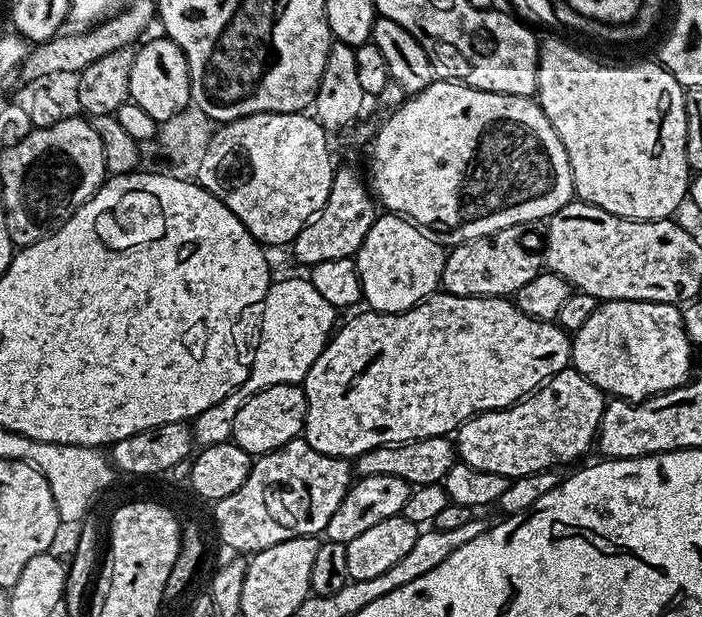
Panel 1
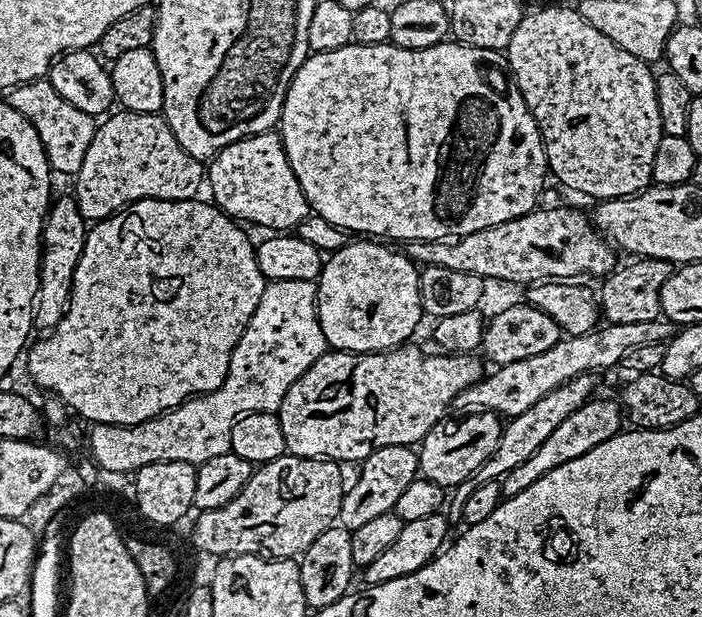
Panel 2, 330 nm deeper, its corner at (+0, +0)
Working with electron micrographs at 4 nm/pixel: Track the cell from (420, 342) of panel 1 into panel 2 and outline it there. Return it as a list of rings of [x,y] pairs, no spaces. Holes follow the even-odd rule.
[[[401,346],[398,348],[389,348],[386,352],[325,351],[324,355],[319,356],[314,362],[314,366],[310,366],[310,370],[306,370],[306,374],[302,374],[302,378],[298,378],[298,382],[294,382],[294,386],[290,386],[290,390],[280,407],[278,415],[280,417],[280,425],[282,426],[282,434],[286,438],[287,451],[293,456],[327,458],[337,462],[345,462],[344,460],[362,462],[375,448],[390,446],[391,444],[419,445],[426,433],[440,420],[445,419],[447,412],[444,411],[447,410],[448,403],[451,405],[458,393],[464,392],[472,387],[472,385],[480,383],[482,377],[485,375],[486,368],[483,368],[475,360],[477,357],[472,354],[435,354],[436,356],[423,356],[418,349],[412,347]]]

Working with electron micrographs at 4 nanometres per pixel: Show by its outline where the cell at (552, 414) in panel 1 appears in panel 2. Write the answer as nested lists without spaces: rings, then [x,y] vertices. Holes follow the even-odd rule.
[[[472,410],[461,420],[445,418],[432,427],[418,445],[418,472],[423,479],[451,490],[479,470],[499,444],[502,420],[497,413]]]

